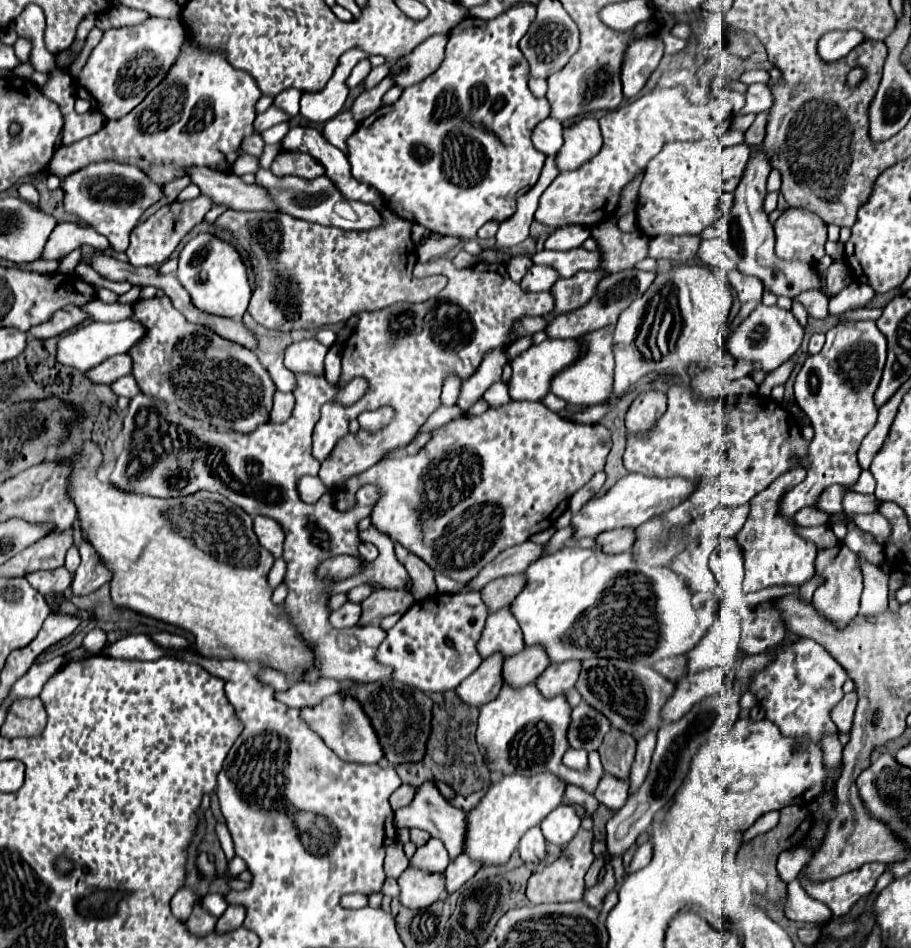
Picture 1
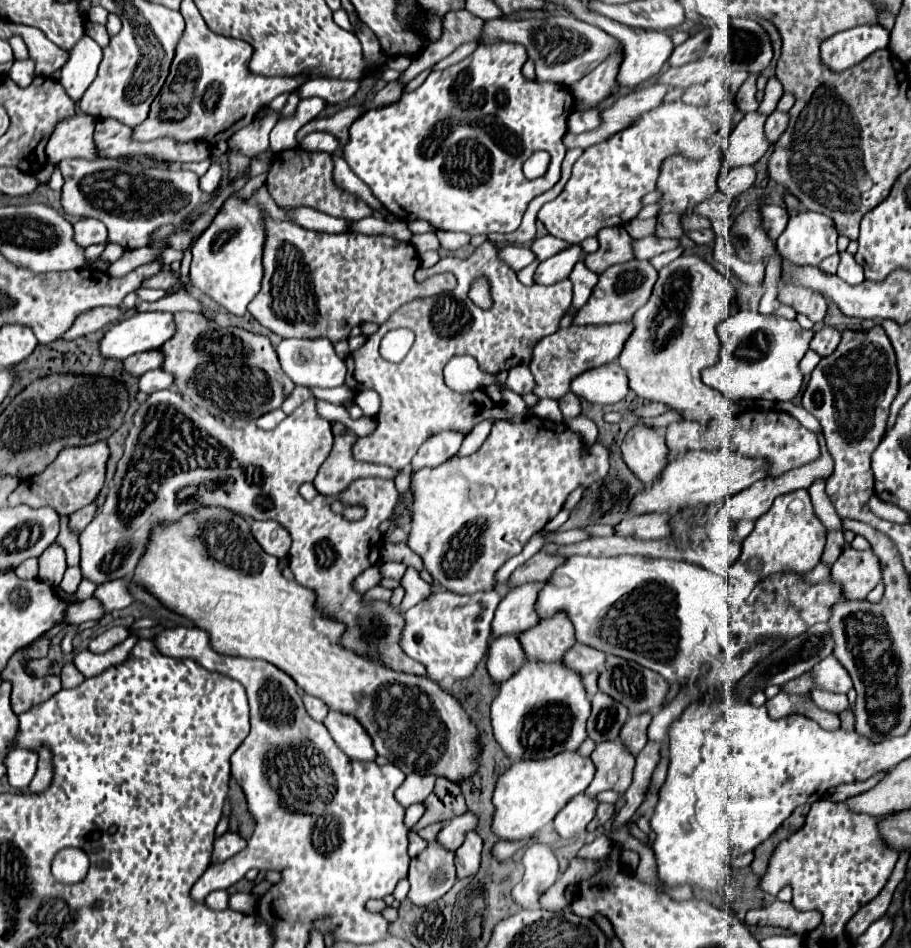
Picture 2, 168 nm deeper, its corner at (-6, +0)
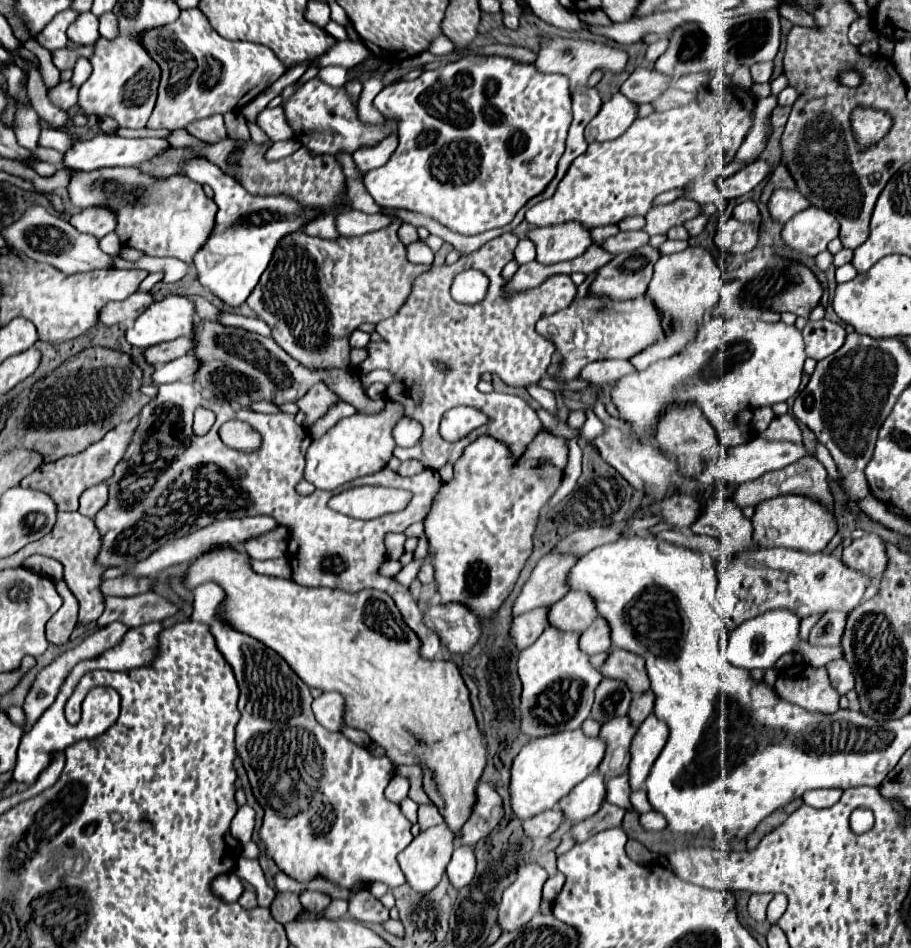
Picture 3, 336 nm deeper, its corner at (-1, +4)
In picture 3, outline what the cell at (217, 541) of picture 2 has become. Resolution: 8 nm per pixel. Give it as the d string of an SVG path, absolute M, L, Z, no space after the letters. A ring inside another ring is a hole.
M220 548L196 558L188 568L184 586L194 590L200 582L214 580L224 586L228 602L224 602L224 618L276 650L292 670L310 686L324 692L340 692L346 698L348 714L346 726L364 730L378 746L386 750L386 756L396 764L416 764L422 768L422 786L432 804L444 816L448 828L460 838L462 826L468 822L476 804L476 786L486 766L486 744L478 730L476 716L472 712L470 692L460 676L460 668L450 660L428 660L420 654L420 638L402 620L394 600L380 590L344 592L332 588L306 588L292 580L260 576L252 572L250 558L244 552Z

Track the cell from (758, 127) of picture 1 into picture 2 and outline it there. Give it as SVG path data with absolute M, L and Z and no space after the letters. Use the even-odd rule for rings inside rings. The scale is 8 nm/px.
M775 110L773 114L769 114L767 122L765 122L765 136L769 138L769 142L775 142L781 136L781 132L785 130L785 126L787 126L787 114L785 112Z

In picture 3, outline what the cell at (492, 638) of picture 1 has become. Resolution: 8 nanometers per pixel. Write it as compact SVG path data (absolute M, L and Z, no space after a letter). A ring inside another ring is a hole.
M550 552L534 568L514 604L514 616L520 616L538 606L552 606L568 592L568 572L578 562L574 554Z

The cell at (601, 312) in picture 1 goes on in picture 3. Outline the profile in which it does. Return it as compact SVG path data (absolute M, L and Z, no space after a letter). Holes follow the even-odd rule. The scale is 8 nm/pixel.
M640 246L638 250L614 256L598 270L590 294L608 294L610 298L636 298L644 294L658 258L660 252L652 246Z

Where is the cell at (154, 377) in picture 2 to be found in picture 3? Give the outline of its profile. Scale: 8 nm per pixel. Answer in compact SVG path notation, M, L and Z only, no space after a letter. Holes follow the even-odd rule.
M186 354L182 358L176 358L164 366L158 366L154 372L154 384L166 384L166 382L178 382L178 380L192 380L192 376L202 366L200 358L196 354Z

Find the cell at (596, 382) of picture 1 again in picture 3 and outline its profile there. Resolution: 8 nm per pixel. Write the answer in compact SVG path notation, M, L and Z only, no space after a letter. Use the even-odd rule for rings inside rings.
M596 360L584 366L584 370L580 372L580 378L588 380L594 386L602 386L608 382L616 382L616 378L622 378L626 374L632 374L636 368L632 366L630 360Z

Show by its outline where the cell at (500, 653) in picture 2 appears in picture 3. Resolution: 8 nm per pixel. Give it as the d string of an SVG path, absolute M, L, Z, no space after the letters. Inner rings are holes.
M538 608L538 610L530 610L514 618L510 634L520 650L532 646L538 640L538 636L550 626L548 610L550 608Z

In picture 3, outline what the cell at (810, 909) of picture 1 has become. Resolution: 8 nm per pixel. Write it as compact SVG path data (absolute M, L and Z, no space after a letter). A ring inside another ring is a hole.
M752 894L750 902L748 902L748 912L754 920L758 922L766 922L766 906L772 900L774 894Z

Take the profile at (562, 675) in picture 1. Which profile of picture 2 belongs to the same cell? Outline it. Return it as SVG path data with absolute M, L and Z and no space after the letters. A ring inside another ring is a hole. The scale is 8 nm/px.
M573 646L565 652L563 664L569 666L569 670L575 670L579 676L587 676L593 670L601 670L605 662L605 654L599 650L589 650L589 646Z

